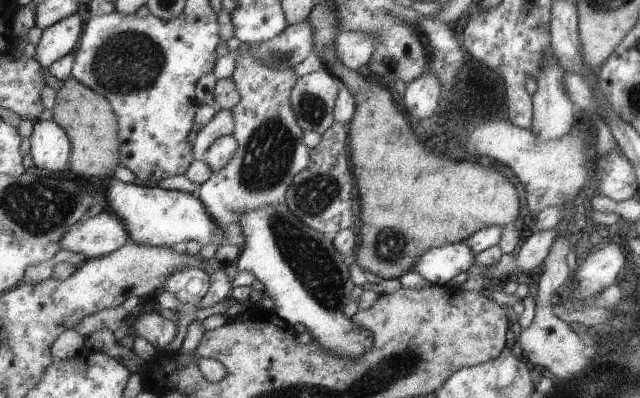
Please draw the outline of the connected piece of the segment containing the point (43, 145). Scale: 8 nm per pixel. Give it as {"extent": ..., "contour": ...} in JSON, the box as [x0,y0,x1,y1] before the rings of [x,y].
{"extent":[31,119,74,171],"contour":[[[54,119],[39,121],[31,138],[35,164],[49,171],[64,171],[71,166],[74,150],[68,131]]]}

